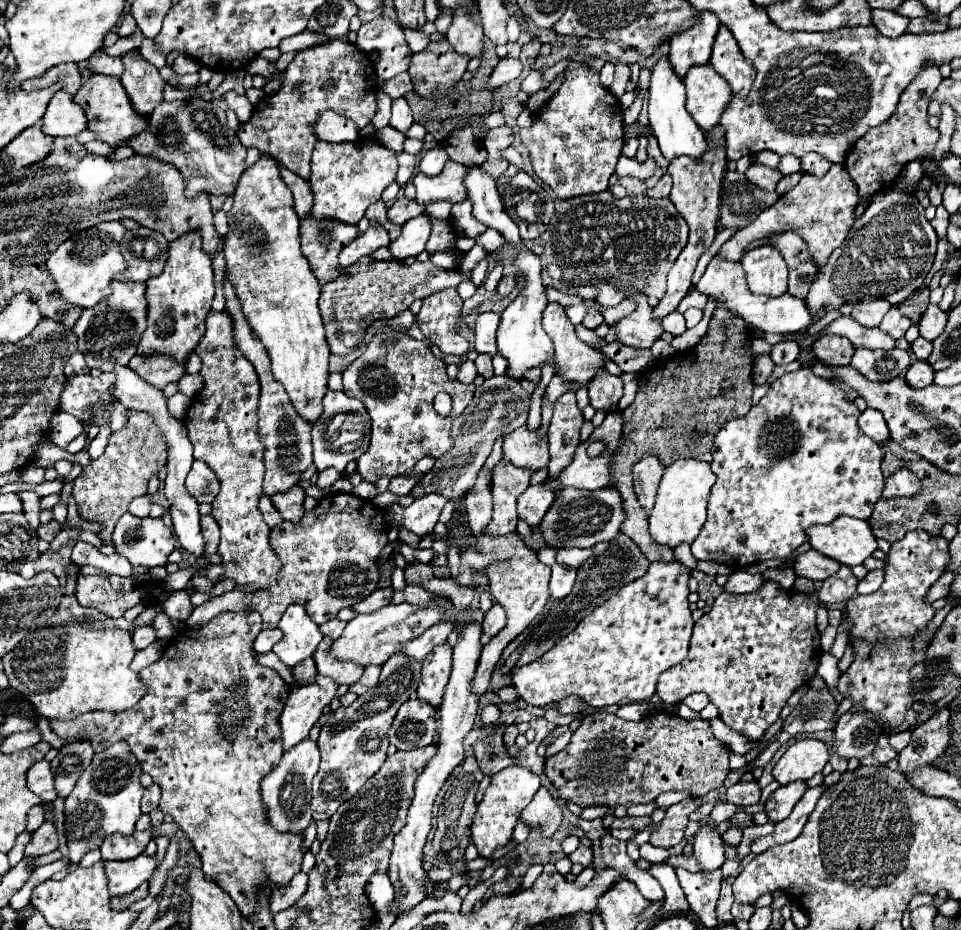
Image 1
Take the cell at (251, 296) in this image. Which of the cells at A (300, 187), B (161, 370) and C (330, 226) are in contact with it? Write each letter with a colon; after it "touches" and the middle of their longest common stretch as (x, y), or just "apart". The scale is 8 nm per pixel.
A: touches (291, 191)
B: apart
C: touches (305, 256)

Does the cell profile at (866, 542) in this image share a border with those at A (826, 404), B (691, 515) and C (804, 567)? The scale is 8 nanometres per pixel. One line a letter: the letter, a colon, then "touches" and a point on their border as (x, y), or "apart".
A: touches (833, 521)
B: apart
C: touches (826, 555)

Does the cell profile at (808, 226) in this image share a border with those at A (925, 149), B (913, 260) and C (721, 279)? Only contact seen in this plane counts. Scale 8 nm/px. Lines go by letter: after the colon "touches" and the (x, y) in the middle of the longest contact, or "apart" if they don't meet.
A: touches (852, 180)
B: touches (839, 246)
C: touches (728, 259)

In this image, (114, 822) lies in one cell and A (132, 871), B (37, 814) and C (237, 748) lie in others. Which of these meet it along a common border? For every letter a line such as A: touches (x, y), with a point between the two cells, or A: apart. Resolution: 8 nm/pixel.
A: apart
B: apart
C: touches (129, 749)

